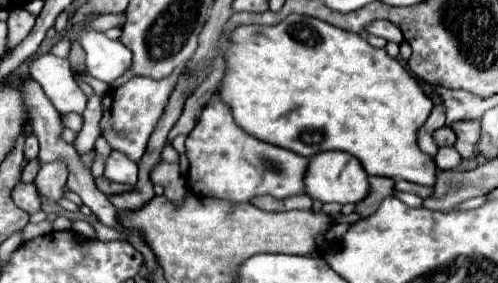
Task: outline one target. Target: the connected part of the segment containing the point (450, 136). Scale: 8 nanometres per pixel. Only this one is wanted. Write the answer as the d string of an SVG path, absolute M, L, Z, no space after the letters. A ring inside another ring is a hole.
M444 126L444 128L440 128L438 132L434 132L434 142L438 144L438 148L444 148L444 146L452 148L452 146L456 144L456 134L452 132L452 128Z

